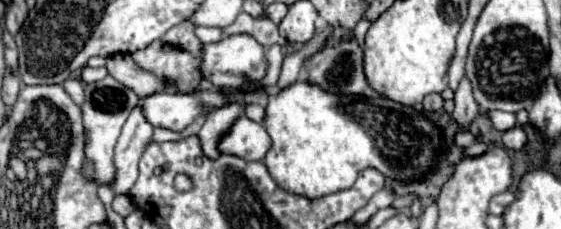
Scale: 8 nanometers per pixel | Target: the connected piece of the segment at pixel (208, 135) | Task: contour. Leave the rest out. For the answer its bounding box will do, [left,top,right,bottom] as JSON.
[198,99,244,159]

